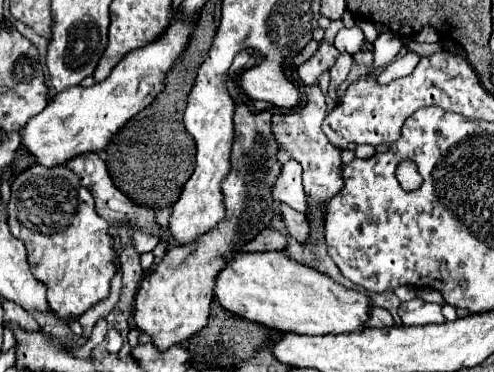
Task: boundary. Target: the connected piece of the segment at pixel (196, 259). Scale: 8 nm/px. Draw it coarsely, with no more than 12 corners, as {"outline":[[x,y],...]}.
{"outline":[[235,108],[227,218],[135,296],[159,352],[207,326],[213,278],[275,216],[271,112]]}

